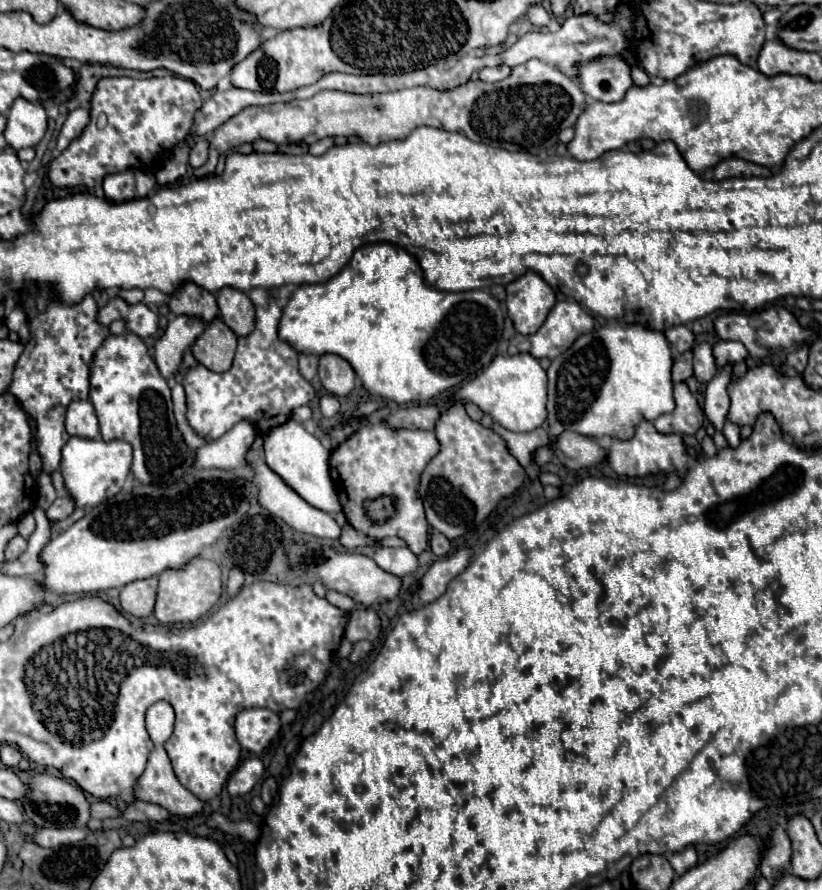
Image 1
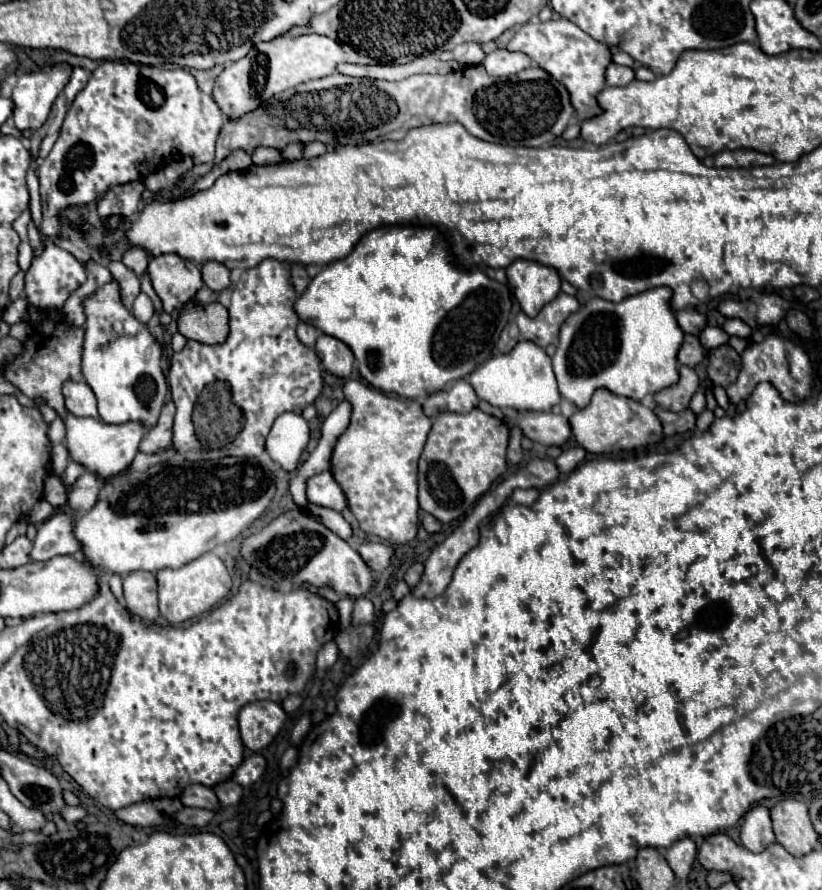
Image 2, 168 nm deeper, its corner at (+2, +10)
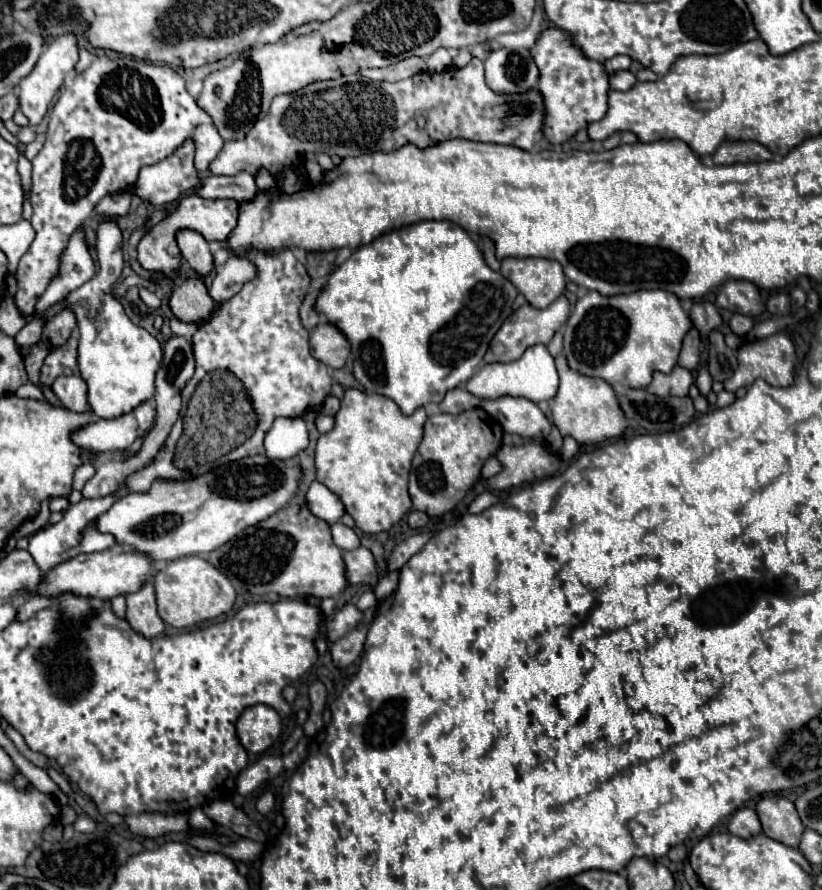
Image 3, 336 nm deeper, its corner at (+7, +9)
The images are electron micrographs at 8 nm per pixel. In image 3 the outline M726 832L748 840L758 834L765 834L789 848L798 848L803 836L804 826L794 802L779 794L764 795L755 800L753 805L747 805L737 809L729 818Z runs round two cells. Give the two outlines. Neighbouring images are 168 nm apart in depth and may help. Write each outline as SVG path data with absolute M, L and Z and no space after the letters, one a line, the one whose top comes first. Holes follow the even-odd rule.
M768 794L757 798L753 807L765 836L789 848L798 848L804 826L794 802L779 794Z
M747 805L741 807L741 809L737 809L729 819L726 832L738 838L743 838L743 840L748 840L763 832L759 815L757 815L757 811L753 805Z

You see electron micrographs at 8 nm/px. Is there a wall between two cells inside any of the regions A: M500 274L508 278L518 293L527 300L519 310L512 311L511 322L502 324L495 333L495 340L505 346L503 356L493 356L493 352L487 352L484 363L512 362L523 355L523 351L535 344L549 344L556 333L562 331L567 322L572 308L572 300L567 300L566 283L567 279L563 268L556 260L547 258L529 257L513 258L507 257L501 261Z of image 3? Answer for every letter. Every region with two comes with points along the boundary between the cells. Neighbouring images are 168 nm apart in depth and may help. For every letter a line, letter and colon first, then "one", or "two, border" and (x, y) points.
A: two, border (565, 294), (559, 295), (541, 309), (532, 307), (527, 303)

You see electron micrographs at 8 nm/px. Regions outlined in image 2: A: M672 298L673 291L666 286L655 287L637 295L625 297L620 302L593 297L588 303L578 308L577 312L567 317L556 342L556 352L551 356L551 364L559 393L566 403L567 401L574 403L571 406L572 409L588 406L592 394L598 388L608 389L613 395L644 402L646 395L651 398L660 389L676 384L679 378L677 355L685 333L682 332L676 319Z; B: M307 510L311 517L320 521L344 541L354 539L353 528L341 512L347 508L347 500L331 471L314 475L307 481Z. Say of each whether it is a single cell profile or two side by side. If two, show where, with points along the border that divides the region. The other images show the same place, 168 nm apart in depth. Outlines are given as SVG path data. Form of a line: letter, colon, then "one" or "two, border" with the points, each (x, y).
A: one
B: two, border (309, 503), (332, 508), (340, 512)

